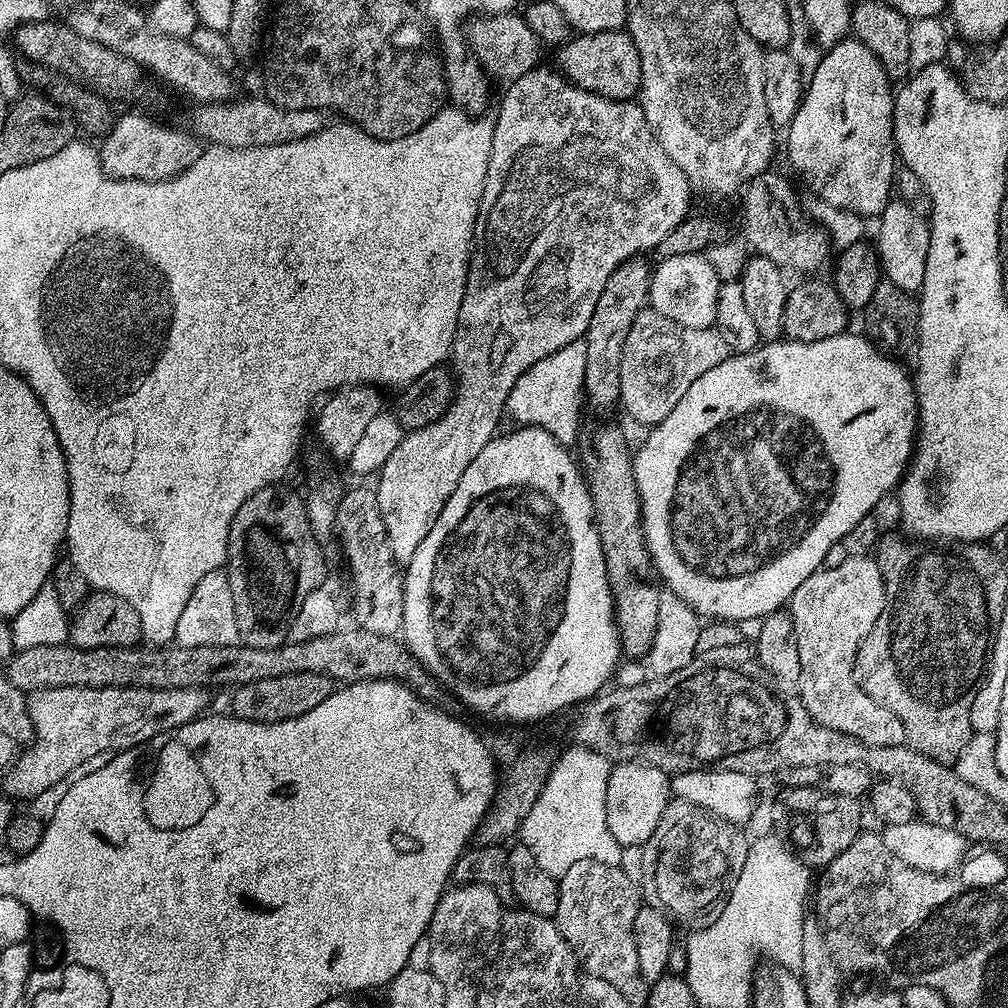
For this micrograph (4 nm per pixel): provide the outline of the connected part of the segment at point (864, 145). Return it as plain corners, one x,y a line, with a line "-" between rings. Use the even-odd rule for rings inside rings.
845,38
838,41
832,48
823,53
821,61
818,62
817,69
811,74
807,81
804,97
800,100
798,110
794,114
792,123
787,125
788,132
788,160
792,163
792,168
808,183
810,191
816,195
823,203
841,208
847,212
853,212
865,218
879,217
880,211
888,204
894,196
894,177
898,171
898,153
896,150
896,140
892,137
892,106
894,103
894,88
891,88
890,78
886,70
874,58
874,54
863,44
861,40
855,38

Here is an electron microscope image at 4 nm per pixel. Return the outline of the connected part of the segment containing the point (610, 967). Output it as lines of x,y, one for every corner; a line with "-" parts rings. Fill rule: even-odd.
583,860
574,862
574,866
559,877
558,883
560,893
554,923
572,947
580,967
610,982
610,986
634,1006
643,1005
648,999
649,985
640,975
632,933
634,918
642,906
642,892
637,881
626,878
619,864

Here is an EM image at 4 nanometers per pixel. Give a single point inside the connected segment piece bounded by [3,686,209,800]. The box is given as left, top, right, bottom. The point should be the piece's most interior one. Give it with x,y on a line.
70,725

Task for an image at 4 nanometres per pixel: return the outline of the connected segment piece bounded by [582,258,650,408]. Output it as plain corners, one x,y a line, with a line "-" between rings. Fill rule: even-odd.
633,258
622,262
618,270
610,274
598,298
598,306
594,306
594,314
590,314
590,326
582,337
586,354
582,392
587,399
588,396
592,399
596,408
608,408
611,404
615,405
620,398
622,346
626,346
626,334
630,334
634,318
638,318
641,308
648,304
650,268
642,261
643,259

